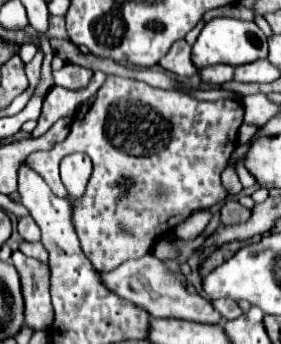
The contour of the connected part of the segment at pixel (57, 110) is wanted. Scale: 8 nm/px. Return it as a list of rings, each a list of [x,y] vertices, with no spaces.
[[[95,71],[91,83],[87,89],[81,89],[81,91],[69,91],[69,89],[63,89],[63,87],[51,87],[51,91],[45,95],[43,99],[43,111],[41,111],[41,117],[37,121],[37,127],[33,129],[33,137],[39,137],[43,135],[57,119],[61,119],[63,115],[73,115],[77,111],[77,107],[81,107],[85,101],[89,101],[95,91],[101,87],[105,79],[105,73],[101,71]]]

